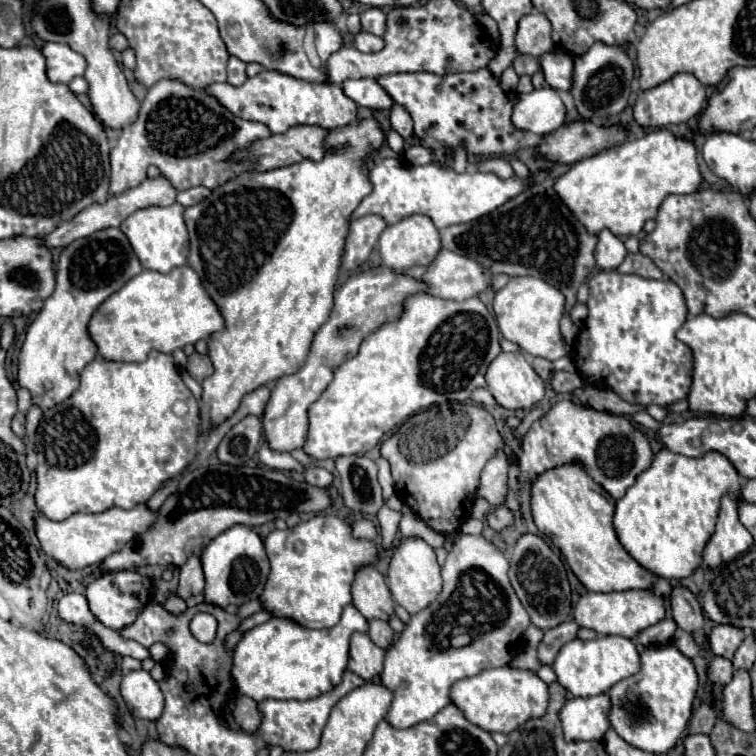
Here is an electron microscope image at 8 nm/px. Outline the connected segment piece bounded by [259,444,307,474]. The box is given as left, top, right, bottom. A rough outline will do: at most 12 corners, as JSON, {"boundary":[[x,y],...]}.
{"boundary":[[267,444],[259,450],[259,462],[275,470],[305,472],[291,454],[271,450]]}

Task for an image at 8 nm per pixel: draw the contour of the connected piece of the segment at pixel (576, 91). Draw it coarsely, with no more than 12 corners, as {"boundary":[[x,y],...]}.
{"boundary":[[595,42],[575,58],[581,118],[605,120],[629,102],[633,60]]}

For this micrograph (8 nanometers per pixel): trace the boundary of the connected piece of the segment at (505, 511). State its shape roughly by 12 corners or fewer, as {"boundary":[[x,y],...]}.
{"boundary":[[507,506],[489,512],[489,526],[505,530],[515,522],[513,510]]}

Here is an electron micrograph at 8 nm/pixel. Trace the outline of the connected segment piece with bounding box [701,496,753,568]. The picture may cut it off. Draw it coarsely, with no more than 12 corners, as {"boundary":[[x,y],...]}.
{"boundary":[[721,500],[703,568],[717,568],[751,548],[739,522],[739,500]]}

